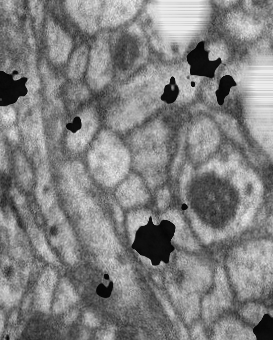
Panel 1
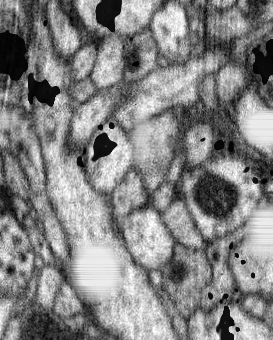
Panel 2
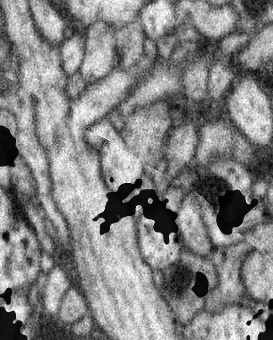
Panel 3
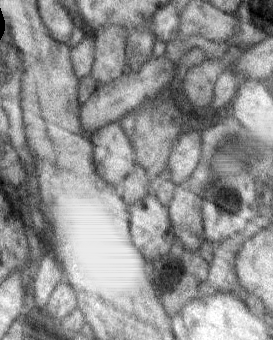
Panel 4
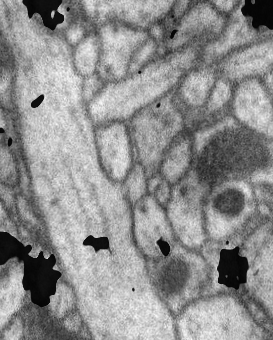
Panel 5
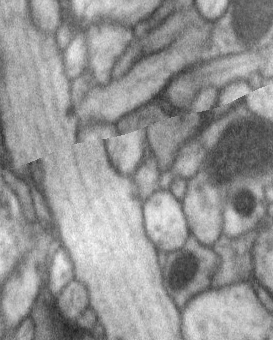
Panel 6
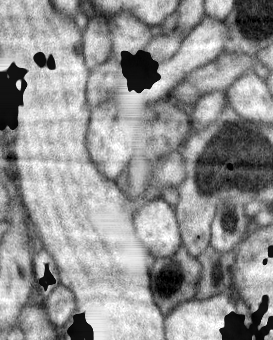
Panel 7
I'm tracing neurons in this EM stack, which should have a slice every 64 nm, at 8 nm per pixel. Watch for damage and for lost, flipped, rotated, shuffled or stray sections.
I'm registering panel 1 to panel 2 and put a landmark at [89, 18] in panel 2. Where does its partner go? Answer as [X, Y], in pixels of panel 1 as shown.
[82, 14]

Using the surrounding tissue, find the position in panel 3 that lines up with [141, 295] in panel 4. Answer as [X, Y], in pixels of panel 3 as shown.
[150, 301]

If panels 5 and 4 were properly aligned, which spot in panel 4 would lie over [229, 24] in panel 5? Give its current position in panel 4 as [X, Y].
[229, 26]

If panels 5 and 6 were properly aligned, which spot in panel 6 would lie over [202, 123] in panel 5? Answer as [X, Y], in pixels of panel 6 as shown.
[216, 116]

